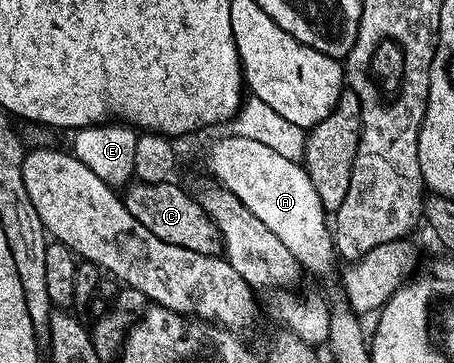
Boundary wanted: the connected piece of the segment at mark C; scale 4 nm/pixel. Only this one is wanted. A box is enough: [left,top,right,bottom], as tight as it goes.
[122,180,219,254]

